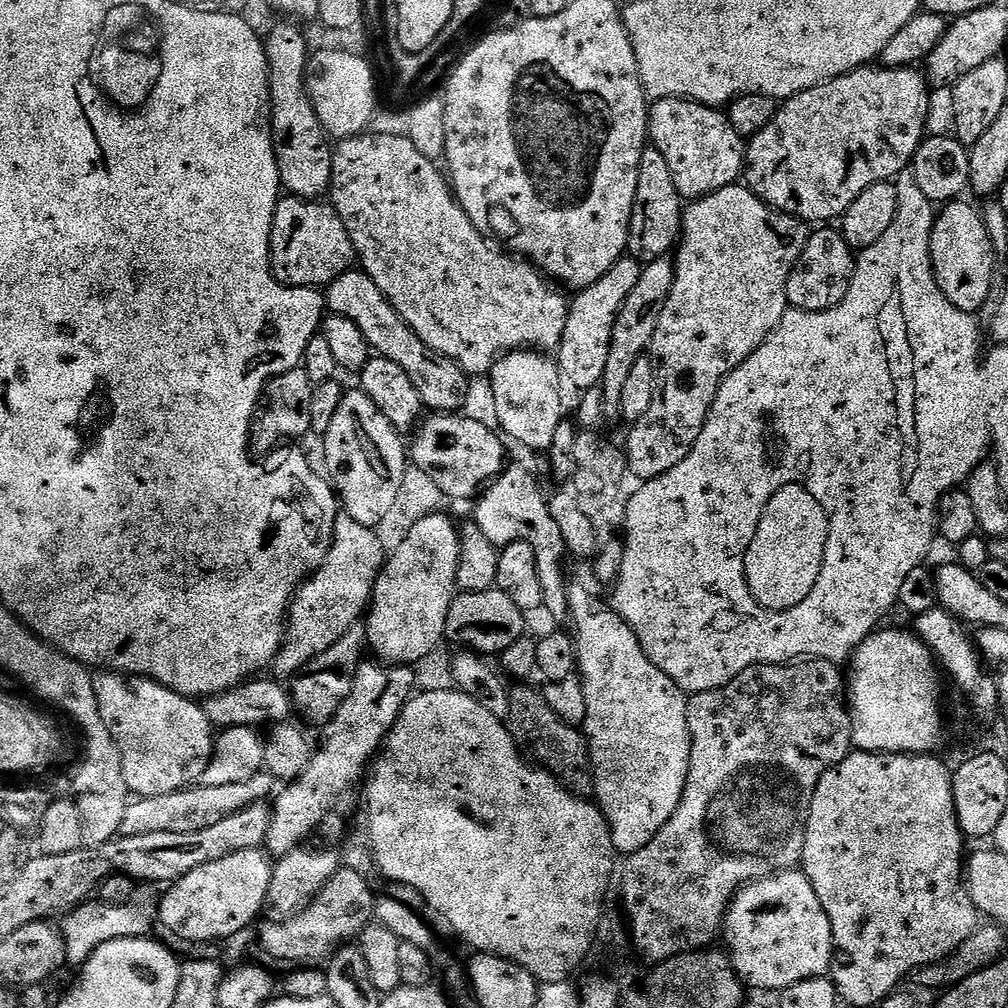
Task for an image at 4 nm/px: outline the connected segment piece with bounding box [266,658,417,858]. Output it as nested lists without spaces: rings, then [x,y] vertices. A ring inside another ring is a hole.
[[[376,658],[365,659],[350,694],[346,694],[346,702],[342,702],[342,706],[338,706],[338,714],[323,725],[321,748],[319,744],[306,770],[302,770],[298,779],[281,787],[284,789],[280,797],[278,792],[276,804],[271,805],[272,821],[266,848],[273,857],[289,856],[296,848],[307,845],[312,832],[318,831],[324,823],[332,824],[351,810],[356,787],[359,784],[361,787],[370,765],[384,746],[384,739],[416,691],[415,667],[389,664]]]

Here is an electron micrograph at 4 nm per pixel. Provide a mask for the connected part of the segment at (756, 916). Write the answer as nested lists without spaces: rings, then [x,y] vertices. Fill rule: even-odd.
[[[785,870],[753,880],[732,900],[726,932],[732,935],[735,967],[741,977],[752,982],[753,989],[787,990],[803,980],[825,975],[836,952],[838,956],[833,913],[813,877],[800,871]]]

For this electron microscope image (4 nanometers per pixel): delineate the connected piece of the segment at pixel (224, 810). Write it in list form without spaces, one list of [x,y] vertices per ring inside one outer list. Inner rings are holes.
[[[267,772],[254,774],[246,782],[237,782],[231,786],[189,786],[182,792],[166,796],[150,796],[129,803],[126,818],[120,827],[125,837],[154,835],[194,834],[218,826],[224,818],[238,814],[251,804],[267,801],[273,795],[274,781]]]

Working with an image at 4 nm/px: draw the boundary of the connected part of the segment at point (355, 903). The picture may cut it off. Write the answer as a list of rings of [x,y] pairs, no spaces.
[[[342,866],[333,874],[330,882],[322,886],[316,899],[310,902],[304,912],[283,922],[265,923],[265,928],[260,932],[259,959],[263,967],[283,974],[296,968],[327,965],[339,948],[351,945],[359,938],[366,925],[373,923],[377,897],[372,896],[372,888],[368,882],[368,876]]]

